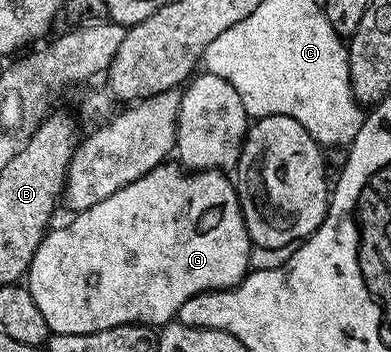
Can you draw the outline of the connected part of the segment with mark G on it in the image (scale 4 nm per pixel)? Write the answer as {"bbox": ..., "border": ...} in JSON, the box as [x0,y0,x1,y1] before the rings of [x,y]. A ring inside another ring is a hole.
{"bbox":[26,164,253,334],"border":[[[161,164],[155,171],[142,176],[139,182],[126,184],[123,190],[114,192],[98,206],[77,213],[76,222],[64,226],[61,230],[49,229],[44,241],[36,250],[34,260],[30,264],[26,275],[27,290],[37,302],[42,316],[52,334],[89,334],[98,332],[106,326],[151,326],[163,328],[179,315],[180,304],[193,294],[202,294],[205,290],[216,287],[231,288],[246,274],[246,256],[253,248],[252,242],[246,236],[242,208],[238,205],[235,185],[230,181],[229,175],[224,172],[182,172],[179,165]]]}

